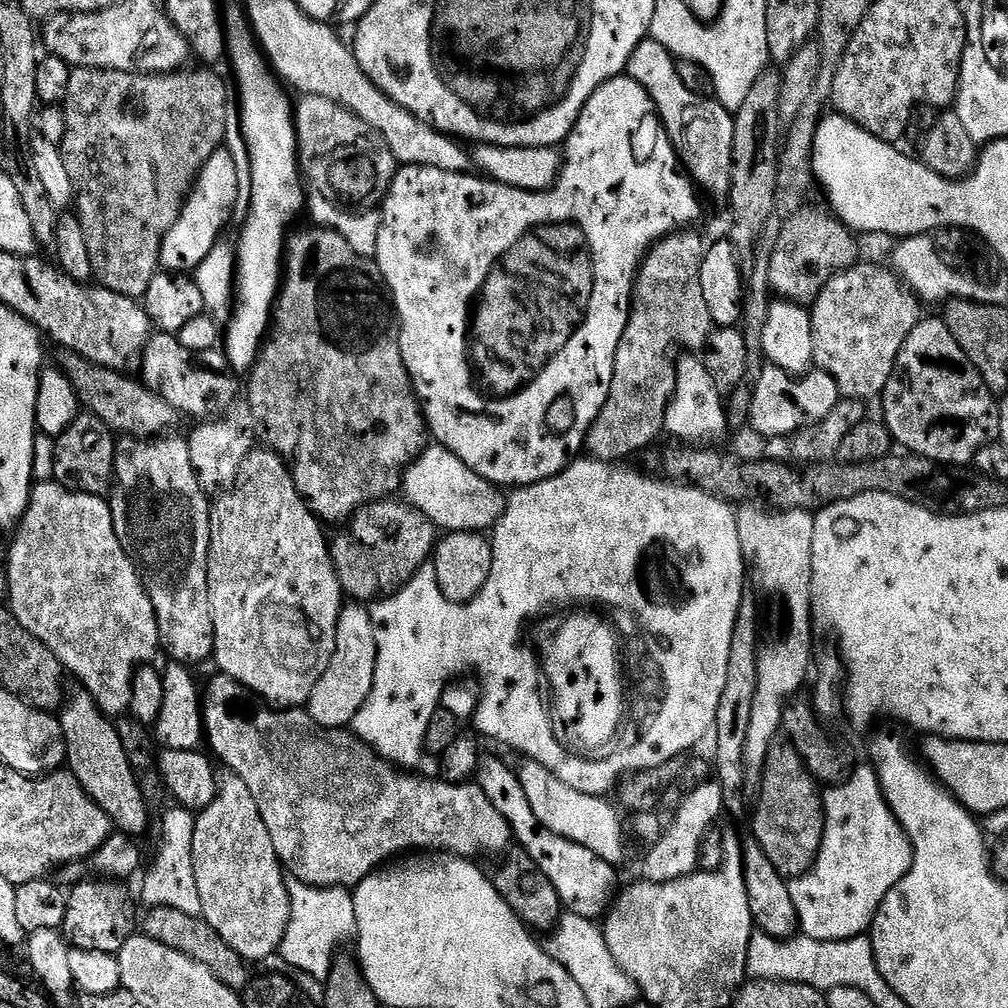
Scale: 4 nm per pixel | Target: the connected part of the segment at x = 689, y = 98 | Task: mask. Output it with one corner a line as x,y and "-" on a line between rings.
645,38
634,54
630,54
626,75
634,78
644,87
646,94
650,94
656,113
660,115
688,175
705,193
708,191
712,196
727,197
732,189
733,113
727,112
719,100
711,96
699,96
686,90
686,86
682,86
682,78
678,78
676,61
676,57
662,43

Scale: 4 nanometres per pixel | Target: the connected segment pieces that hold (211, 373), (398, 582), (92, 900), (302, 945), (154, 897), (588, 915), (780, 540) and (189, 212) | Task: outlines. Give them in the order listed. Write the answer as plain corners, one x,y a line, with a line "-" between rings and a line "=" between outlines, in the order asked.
153,331
144,344
144,351
138,361
139,379
154,394
158,394
177,414
184,412
196,418
216,418
237,403
242,384
237,373
228,365
223,351
192,352
182,346
179,335
170,332
=
396,498
377,500
375,504
359,508
350,521
352,529
342,533
337,540
331,541
330,551
334,570
338,574
338,582
353,601
372,602
385,594
397,592
399,588
407,586
410,578
414,578
414,574
418,574
418,570
423,564
429,563
433,559
434,549
438,543
436,525
430,522
430,518
426,518
426,514
422,514
411,504
407,502
399,504
398,501
399,499
=
91,878
77,883
73,892
67,893
68,905
62,935
73,948
84,950
102,950
118,954
122,946
134,935
138,928
137,901
132,901
125,885
108,878
=
295,878
288,880
288,896
291,899
291,920
287,924
286,934
280,943
279,953
267,956
260,962
264,972
280,972
290,977
298,987
303,990
312,1001
317,1004
323,1003
324,985
335,960
336,949
342,942
355,937
357,918
354,911
354,900
352,892
347,888
318,888
302,883
=
172,806
162,818
163,844
157,852
142,884
141,903
145,907
170,906
201,917
201,899
195,881
193,864
193,838
195,815
187,808
=
481,755
474,782
490,798
490,802
494,802
498,814
506,818
515,843
520,843
519,851
534,858
538,870
550,878
554,890
558,890
563,911
595,922
607,916
618,895
617,869
614,865
594,854
594,850
586,850
586,846
570,842
570,838
562,838
562,834
554,834
554,830
542,826
530,807
530,798
526,798
526,790
522,790
522,782
513,765
511,768
506,761
499,760
496,756
=
748,502
743,506
735,509
736,525
738,526
738,542
742,546
742,554
744,555
744,563
750,569
750,580
757,584
755,587
761,593
765,592
768,596
773,596
776,600
781,600
784,603
784,608
788,611
788,633
785,634
781,640
772,640
763,645
760,649
760,657
758,658
758,690
754,694
754,710
750,714
750,730
746,734
746,754
744,755
744,770
746,773
746,780
749,785
756,786
760,783
760,777
764,770
764,763
770,754
772,745
777,743
778,737
782,732
782,725
784,722
784,709
788,707
790,701
797,695
796,692
804,684
804,679
809,679
810,669
814,664
814,655
812,656
812,632
814,633
814,621
812,618
812,563
814,562
814,542
816,541
816,518
813,513
804,511
803,508
794,508
791,510
767,510
763,512
760,508
755,508
755,503
=
221,146
202,166
200,176
196,179
196,187
188,193
182,214
178,214
178,222
170,226
166,238
160,247
159,267
165,272
187,273
194,270
204,260
221,239
224,227
236,208
236,199
240,196
240,168
236,160

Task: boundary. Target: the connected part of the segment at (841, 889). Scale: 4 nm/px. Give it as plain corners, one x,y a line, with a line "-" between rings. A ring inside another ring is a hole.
871,766
865,768
851,769
847,780
829,787
823,793
824,798
824,833
822,834
822,846
818,850
816,860
812,864
812,868
806,874
801,876
793,876
788,880
788,889
790,890
790,898
794,898
794,906
798,909
798,918
800,919
800,932
805,936
814,938
815,940
849,940
855,936
863,936
872,927
872,919
876,917
878,906
882,906
882,902
886,898
886,894
890,894
890,890
907,872
912,865
912,843
908,841
908,835
904,832
904,827
898,822
898,818
890,810
890,806
886,802
886,798
882,794
882,786
880,779
876,773
876,769

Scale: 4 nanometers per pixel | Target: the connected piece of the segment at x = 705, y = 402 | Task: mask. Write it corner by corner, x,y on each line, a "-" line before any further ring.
696,354
681,355
676,361
676,389
666,410
664,432
677,436
680,442
716,442
712,440
718,439
728,427
725,397
716,389
703,359

